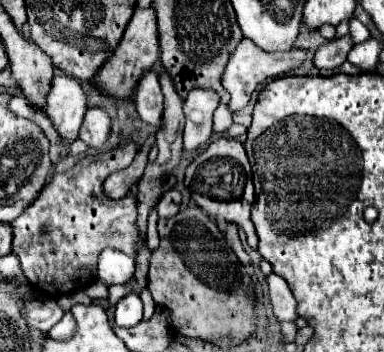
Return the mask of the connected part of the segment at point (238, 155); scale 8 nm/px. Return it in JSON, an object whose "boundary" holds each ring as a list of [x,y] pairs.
{"boundary":[[[218,139],[208,145],[186,169],[186,187],[200,209],[204,209],[210,217],[222,217],[228,223],[236,223],[244,229],[250,247],[256,249],[258,237],[250,219],[250,209],[254,203],[254,185],[252,185],[252,169],[246,157],[242,143],[236,139]]]}

